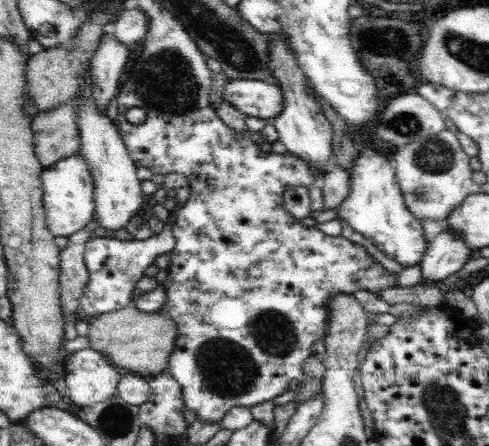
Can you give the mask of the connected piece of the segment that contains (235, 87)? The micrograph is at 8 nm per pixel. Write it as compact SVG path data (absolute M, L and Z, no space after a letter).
M262 79L228 80L224 86L223 100L234 105L246 116L271 120L284 108L284 95L276 83Z

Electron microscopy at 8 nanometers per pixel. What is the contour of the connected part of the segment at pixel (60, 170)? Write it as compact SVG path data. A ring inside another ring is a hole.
M80 151L58 159L41 174L45 223L54 237L72 237L89 224L95 214L94 179Z

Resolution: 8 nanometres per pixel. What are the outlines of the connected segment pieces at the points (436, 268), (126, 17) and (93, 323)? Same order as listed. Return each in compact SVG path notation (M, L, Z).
M446 229L429 242L421 263L422 281L418 285L435 286L449 276L458 273L468 260L468 249L459 233Z
M130 4L122 14L110 26L110 32L116 37L116 41L131 48L138 40L142 40L147 30L147 18L137 7Z
M130 305L122 310L87 318L90 325L88 345L98 349L112 366L121 372L128 372L140 377L158 375L165 372L168 358L174 352L178 335L178 323L160 311L146 312Z

